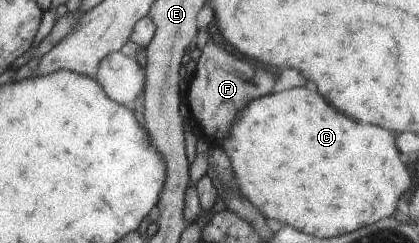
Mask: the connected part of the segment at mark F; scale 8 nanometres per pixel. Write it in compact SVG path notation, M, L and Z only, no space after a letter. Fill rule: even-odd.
M205 43L198 59L198 69L194 70L194 77L187 77L184 81L187 84L185 103L196 123L200 135L208 144L209 149L213 146L220 146L221 141L227 134L230 122L248 101L266 95L272 91L274 75L258 65L252 65L244 59L238 59L232 51L210 43Z

